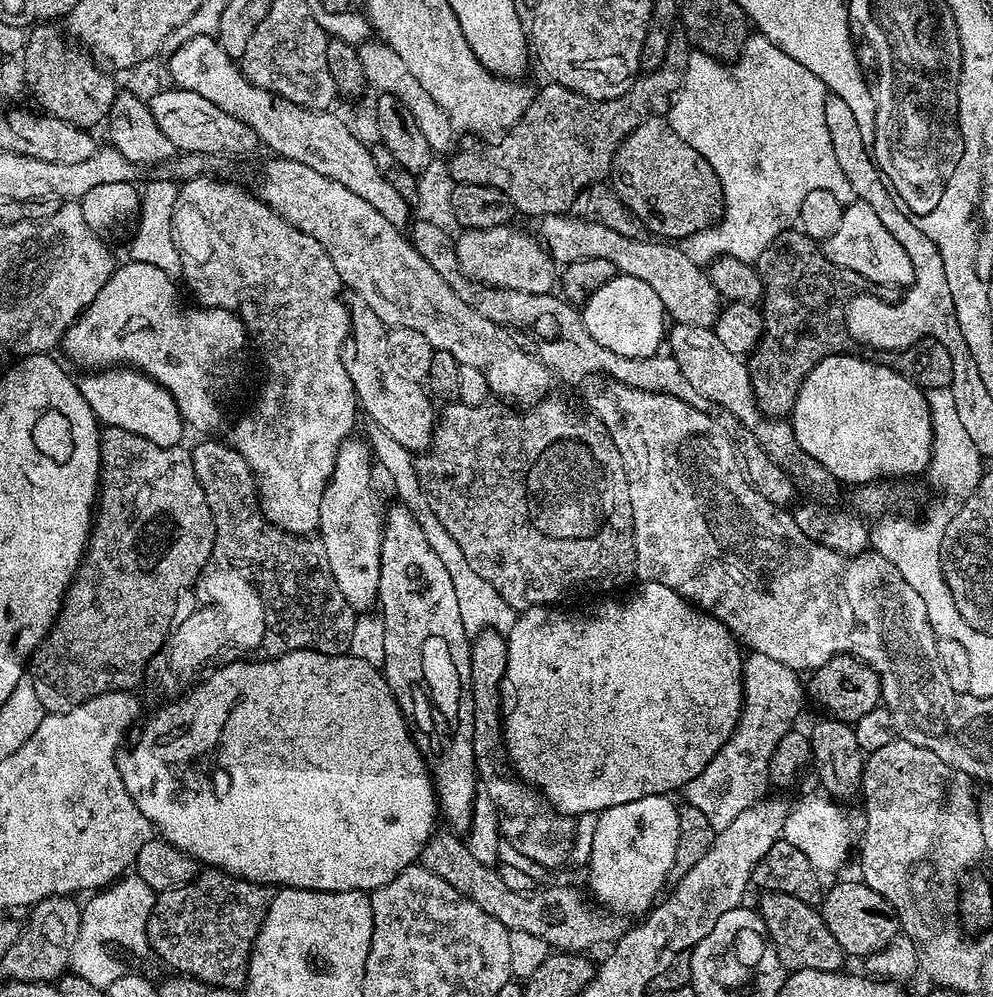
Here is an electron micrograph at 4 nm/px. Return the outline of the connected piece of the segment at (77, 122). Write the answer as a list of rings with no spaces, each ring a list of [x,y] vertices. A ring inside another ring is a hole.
[[[36,26],[31,29],[31,43],[23,53],[22,61],[27,69],[27,87],[36,95],[36,100],[41,104],[43,111],[49,116],[57,116],[76,128],[96,130],[96,127],[110,116],[112,104],[116,102],[118,86],[107,76],[109,73],[103,67],[97,66],[91,59],[83,60],[72,48],[64,48],[60,40],[56,40],[56,32],[52,26]]]

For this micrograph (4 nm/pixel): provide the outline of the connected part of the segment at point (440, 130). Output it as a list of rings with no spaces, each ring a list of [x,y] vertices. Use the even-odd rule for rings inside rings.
[[[371,39],[364,45],[361,43],[358,48],[367,83],[371,87],[373,84],[377,88],[375,90],[377,93],[398,98],[398,102],[402,102],[410,110],[410,114],[414,114],[418,128],[426,134],[426,142],[430,142],[433,153],[451,153],[454,148],[454,143],[452,144],[454,129],[448,116],[440,109],[438,102],[434,102],[434,98],[430,98],[430,94],[426,94],[426,90],[422,90],[422,82],[418,82],[418,78],[414,78],[414,74],[410,74],[406,62],[402,62],[402,58],[398,58],[395,50],[389,44],[385,44],[383,39]]]

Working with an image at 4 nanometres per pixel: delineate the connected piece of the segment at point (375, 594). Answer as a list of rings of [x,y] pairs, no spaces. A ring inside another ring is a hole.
[[[350,438],[340,446],[335,470],[323,492],[318,530],[322,534],[329,575],[335,578],[347,604],[358,614],[364,614],[379,601],[383,525],[372,491],[372,460],[368,458],[367,448],[355,440]]]

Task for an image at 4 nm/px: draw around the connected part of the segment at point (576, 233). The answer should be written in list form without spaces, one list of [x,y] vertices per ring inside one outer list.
[[[572,214],[546,216],[539,224],[544,234],[543,243],[546,246],[548,243],[561,265],[582,258],[606,258],[606,262],[614,262],[617,273],[642,278],[642,282],[646,282],[646,286],[650,286],[662,298],[665,313],[671,319],[673,316],[676,324],[711,329],[719,318],[722,301],[715,282],[704,273],[707,271],[701,265],[695,264],[684,253],[683,247],[676,245],[675,248],[672,245],[675,243],[657,242],[652,238],[631,240],[601,224],[591,223],[584,218],[575,220]]]

